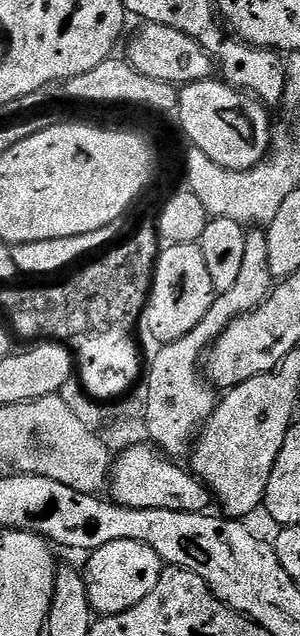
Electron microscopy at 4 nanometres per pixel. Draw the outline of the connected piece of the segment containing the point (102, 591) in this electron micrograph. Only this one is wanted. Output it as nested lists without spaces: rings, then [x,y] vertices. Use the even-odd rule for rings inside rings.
[[[110,540],[110,544],[102,544],[102,548],[91,551],[87,558],[82,575],[89,604],[100,616],[134,608],[134,604],[138,604],[138,600],[145,598],[154,589],[154,584],[158,584],[166,565],[154,548],[138,544],[138,540]]]

